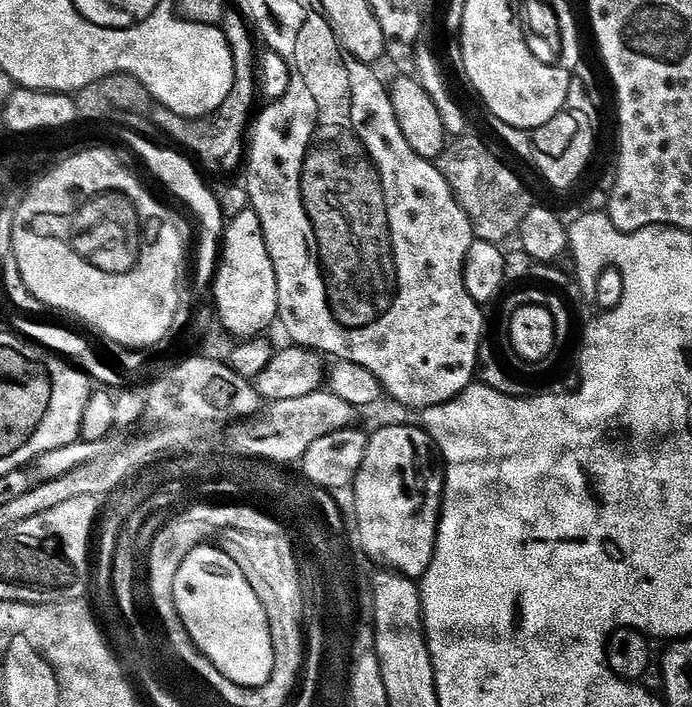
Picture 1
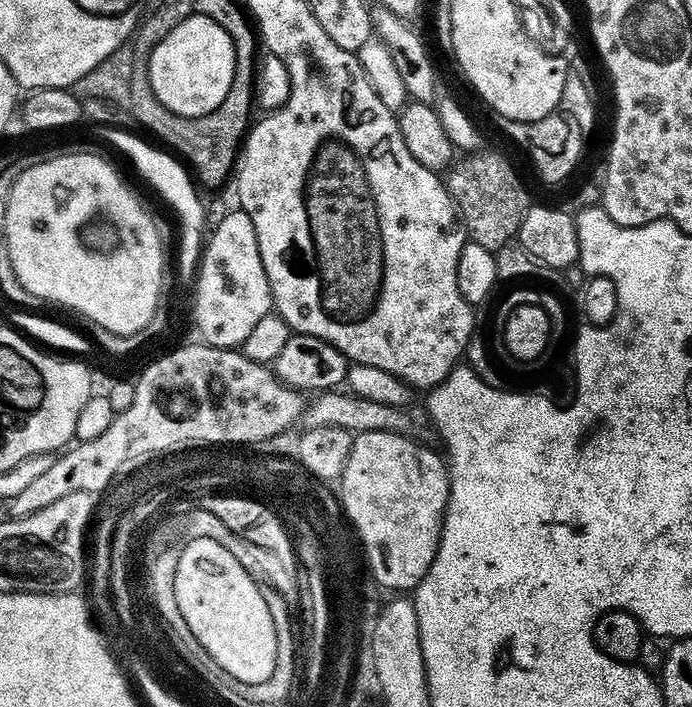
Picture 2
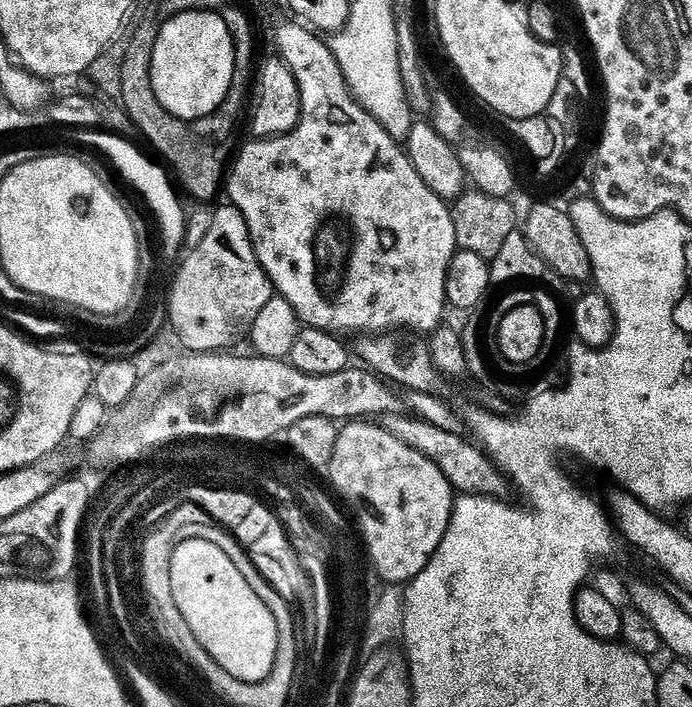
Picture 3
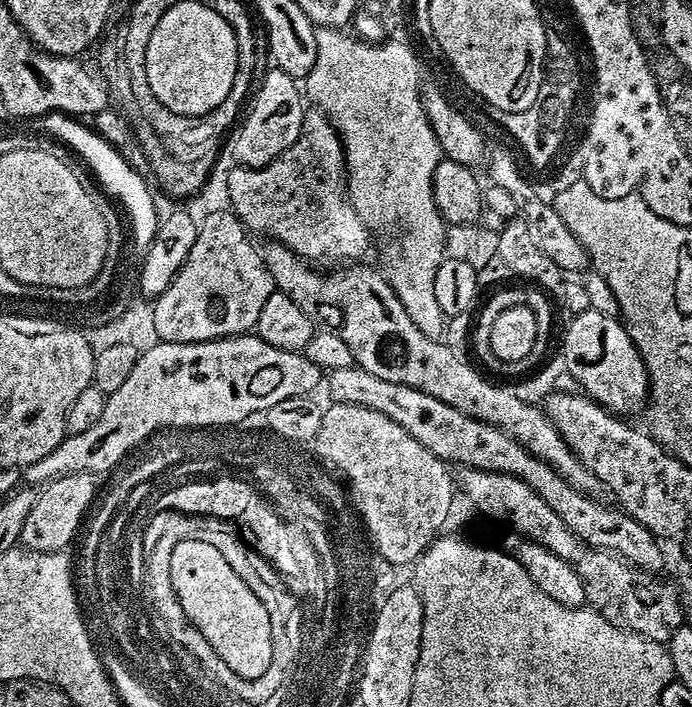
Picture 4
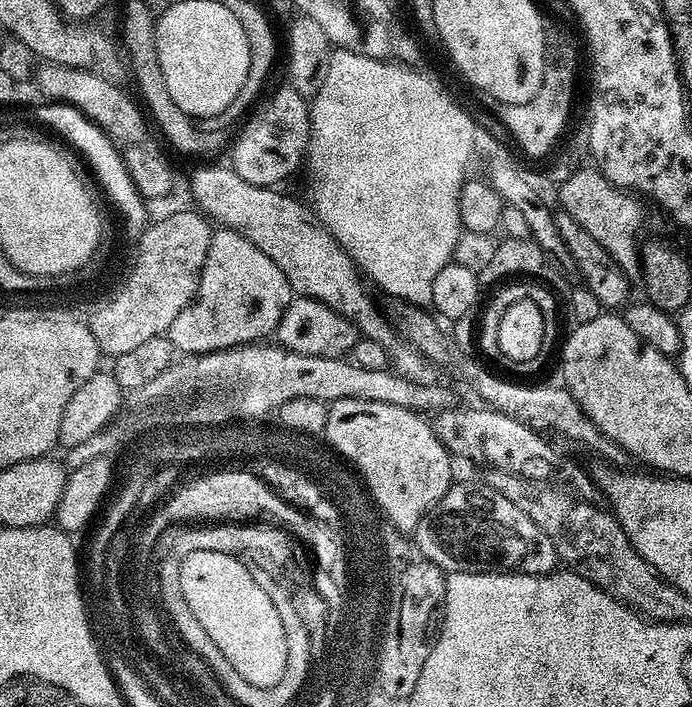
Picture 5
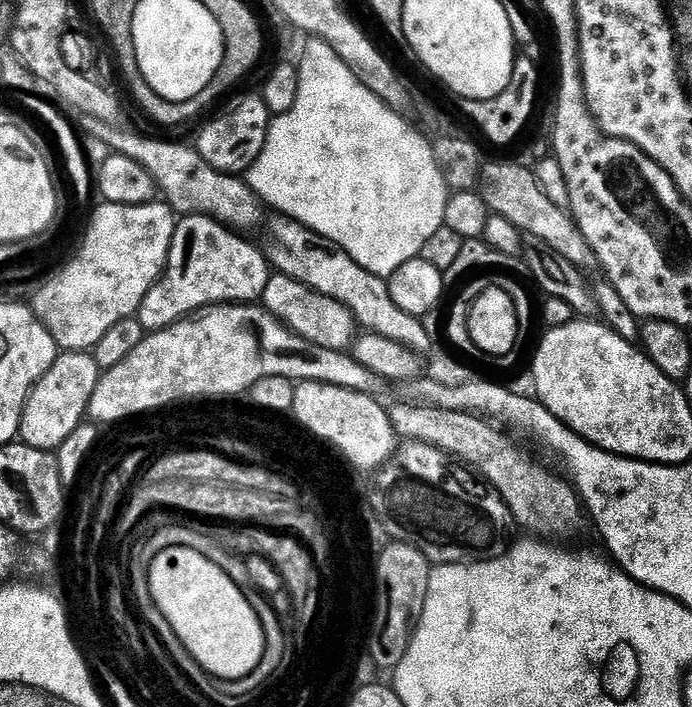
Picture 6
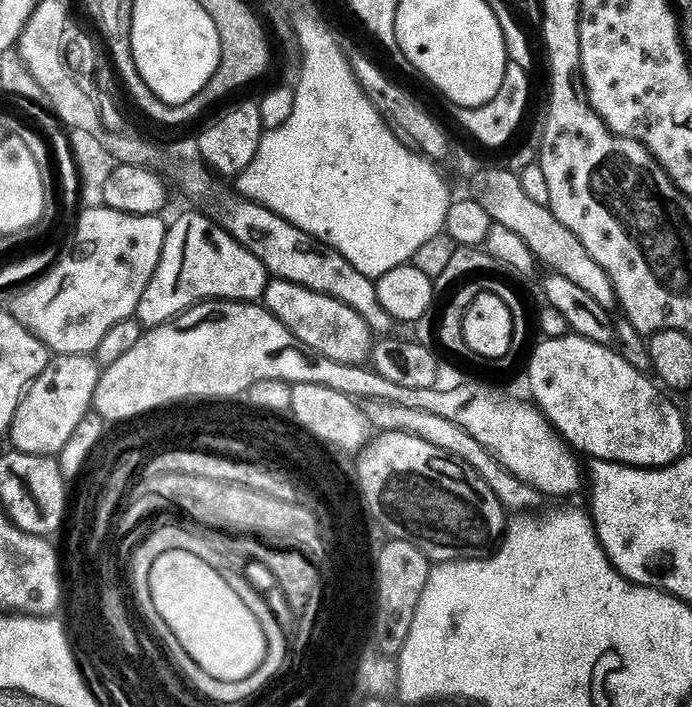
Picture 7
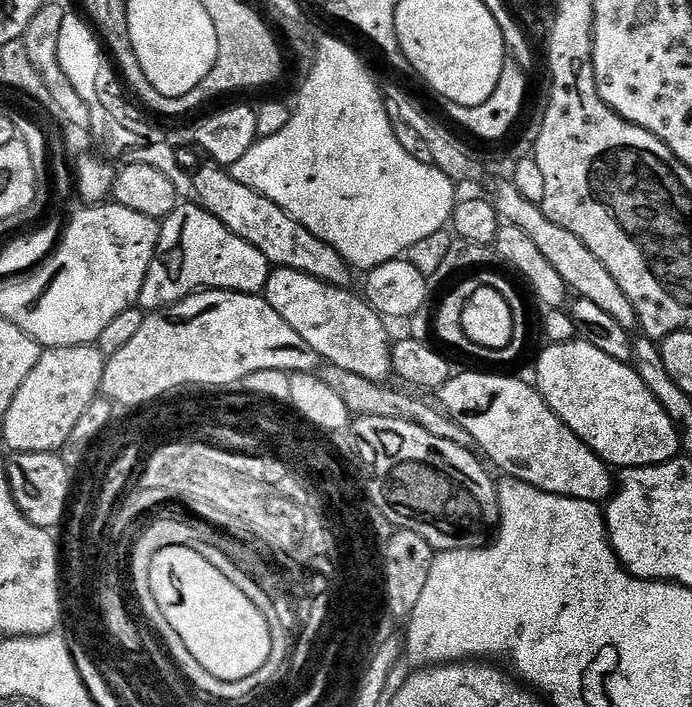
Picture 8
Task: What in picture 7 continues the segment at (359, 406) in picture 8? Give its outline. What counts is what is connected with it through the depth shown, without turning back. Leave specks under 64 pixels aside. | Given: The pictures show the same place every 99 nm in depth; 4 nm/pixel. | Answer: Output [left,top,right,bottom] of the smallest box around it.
[362,400,538,510]

